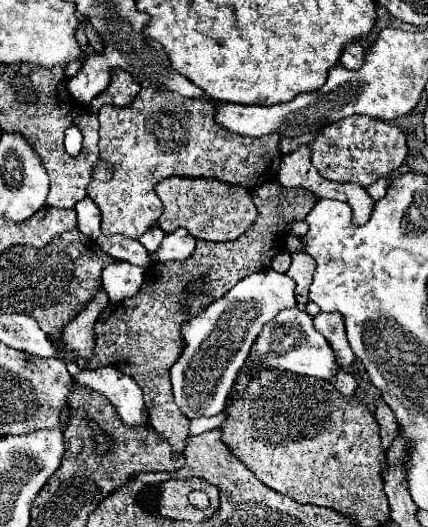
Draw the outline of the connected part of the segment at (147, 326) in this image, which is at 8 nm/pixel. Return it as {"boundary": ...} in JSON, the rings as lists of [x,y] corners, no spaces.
{"boundary":[[[267,182],[267,184],[259,186],[259,190],[255,188],[251,192],[251,196],[253,196],[255,208],[259,210],[259,216],[247,228],[247,232],[243,236],[239,236],[237,240],[231,240],[231,242],[197,240],[195,252],[185,262],[163,262],[159,268],[155,268],[155,262],[149,264],[139,292],[131,298],[121,300],[121,304],[117,306],[117,310],[109,318],[109,322],[99,322],[99,320],[95,322],[93,358],[89,362],[77,362],[77,366],[85,368],[85,370],[97,370],[101,366],[117,366],[117,370],[121,370],[123,374],[129,374],[143,390],[145,406],[149,410],[149,424],[169,440],[169,444],[173,446],[173,452],[177,452],[177,454],[183,452],[185,438],[189,436],[189,420],[175,406],[175,400],[171,394],[171,382],[169,382],[169,368],[175,364],[177,354],[181,354],[181,348],[183,348],[181,336],[179,336],[181,322],[187,322],[189,318],[193,318],[193,314],[197,316],[207,304],[211,304],[213,300],[219,300],[225,292],[229,292],[247,274],[267,270],[271,266],[273,256],[277,256],[285,248],[287,224],[295,222],[295,220],[305,220],[305,216],[317,204],[317,198],[313,192],[309,192],[305,188],[283,188],[279,182]]]}

